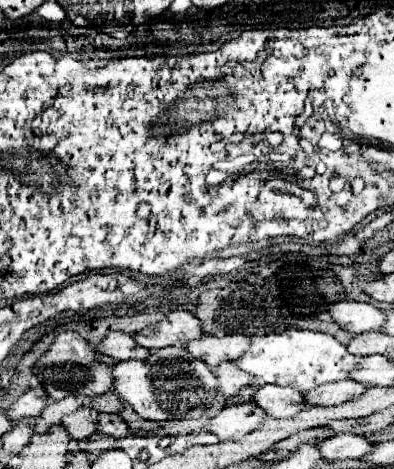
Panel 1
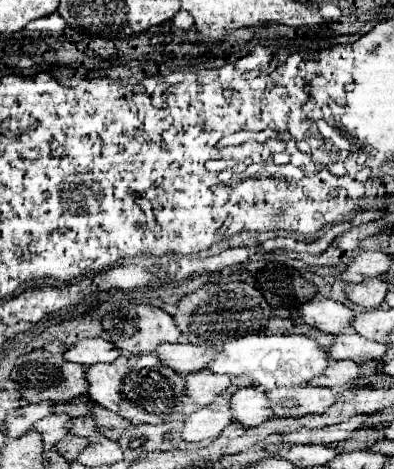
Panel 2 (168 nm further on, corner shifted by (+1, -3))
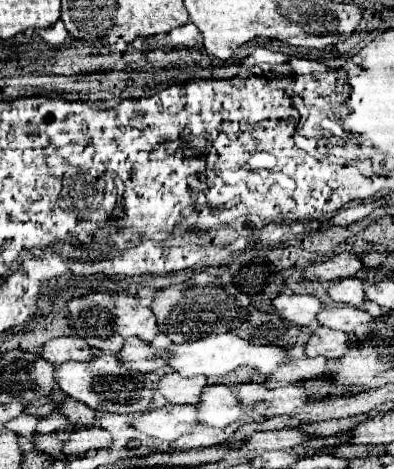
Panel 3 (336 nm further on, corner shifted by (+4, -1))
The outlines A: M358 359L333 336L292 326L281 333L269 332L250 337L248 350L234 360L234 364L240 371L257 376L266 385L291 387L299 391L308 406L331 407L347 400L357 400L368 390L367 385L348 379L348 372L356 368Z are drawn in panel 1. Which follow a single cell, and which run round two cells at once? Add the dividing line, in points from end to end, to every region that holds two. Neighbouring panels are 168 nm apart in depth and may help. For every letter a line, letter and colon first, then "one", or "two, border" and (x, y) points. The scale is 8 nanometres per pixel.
A: two, border (347, 379), (343, 378), (321, 383), (301, 392)

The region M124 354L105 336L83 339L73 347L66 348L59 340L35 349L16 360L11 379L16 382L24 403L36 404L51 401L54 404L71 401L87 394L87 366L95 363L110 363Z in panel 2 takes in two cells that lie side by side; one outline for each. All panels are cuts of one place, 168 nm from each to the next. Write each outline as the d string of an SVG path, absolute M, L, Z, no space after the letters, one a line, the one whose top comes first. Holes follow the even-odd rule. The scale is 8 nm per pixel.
M105 336L83 339L67 348L65 358L79 365L95 365L95 363L110 363L124 354L119 347L107 340Z
M59 340L51 341L45 347L35 349L16 360L11 379L16 382L24 403L36 404L51 401L54 404L71 401L87 394L87 365L71 363L65 358L67 348Z

